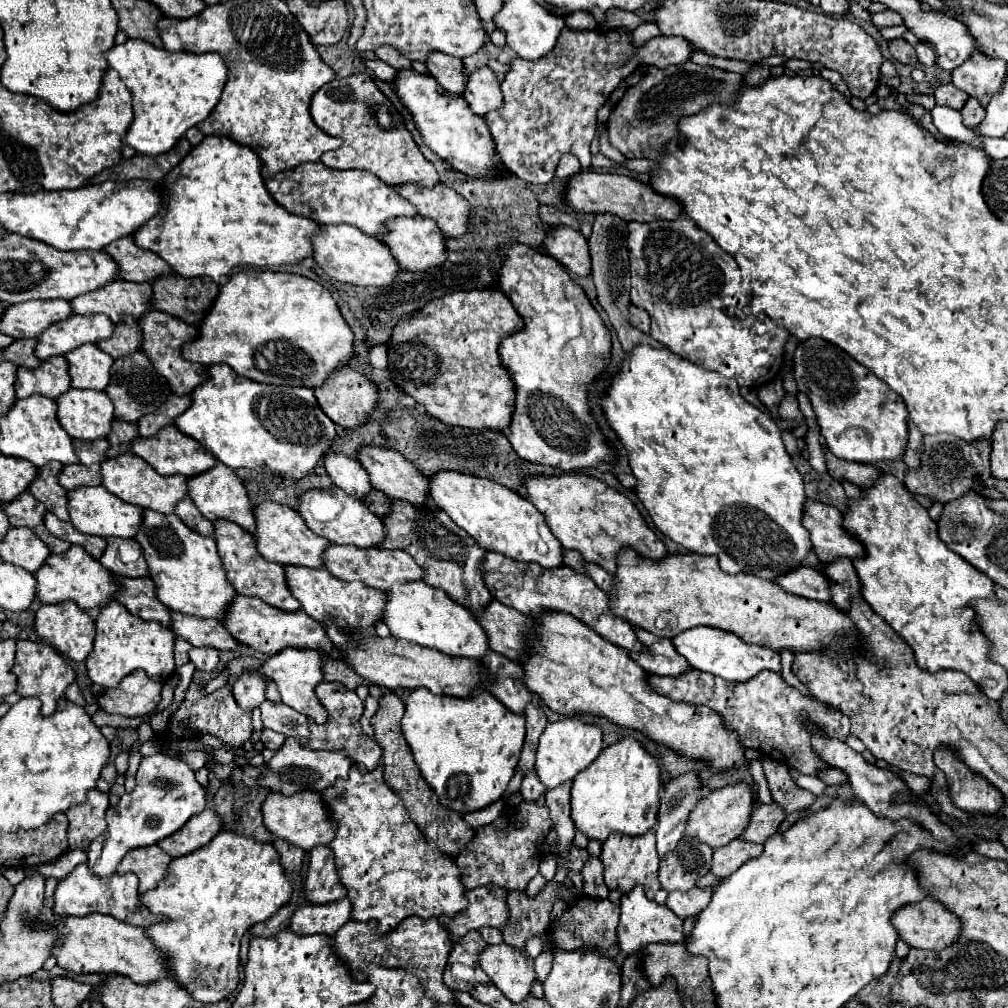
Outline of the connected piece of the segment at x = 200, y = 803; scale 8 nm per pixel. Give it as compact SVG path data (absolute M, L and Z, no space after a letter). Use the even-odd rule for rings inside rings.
M150 755L144 757L138 773L136 773L136 787L132 793L124 793L120 797L120 803L116 807L110 807L106 811L106 821L108 829L102 835L102 839L95 839L89 845L87 851L87 864L92 873L100 879L110 879L124 855L130 849L138 847L150 847L156 845L158 841L166 839L174 831L178 831L192 815L204 811L206 807L206 797L204 789L194 777L194 771L180 761L178 757L168 757L168 755ZM156 779L166 779L170 783L168 789L156 787Z

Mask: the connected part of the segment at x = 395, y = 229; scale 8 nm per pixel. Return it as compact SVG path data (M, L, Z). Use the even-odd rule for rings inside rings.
M396 217L396 219L388 219L388 223L384 223L384 235L376 235L384 245L388 245L392 257L396 259L398 267L406 269L406 271L428 271L440 263L444 263L446 257L446 237L440 233L440 229L436 227L436 223L432 219L426 217Z

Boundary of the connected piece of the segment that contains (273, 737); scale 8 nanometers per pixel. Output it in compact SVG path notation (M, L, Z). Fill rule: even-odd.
M264 729L264 731L262 731L262 743L264 743L266 749L278 751L278 749L284 745L284 739L286 739L286 737L282 737L280 733L274 733L274 731L270 731L270 729Z

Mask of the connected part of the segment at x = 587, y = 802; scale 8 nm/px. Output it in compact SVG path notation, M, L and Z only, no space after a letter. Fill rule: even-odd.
M624 737L618 743L606 747L596 763L580 771L572 785L572 819L578 831L590 839L606 841L610 833L620 831L636 837L644 835L656 825L658 815L658 791L660 791L660 765L642 743L634 737Z

